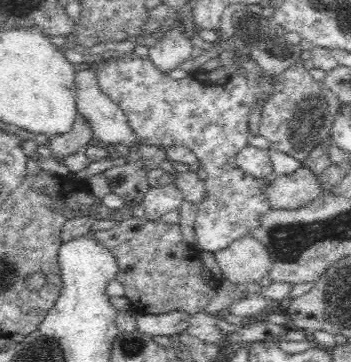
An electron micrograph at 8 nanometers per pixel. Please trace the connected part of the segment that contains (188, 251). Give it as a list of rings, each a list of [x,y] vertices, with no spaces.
[[[129,217],[112,229],[97,230],[94,236],[114,254],[117,263],[114,278],[123,285],[124,296],[135,314],[181,311],[198,315],[199,332],[195,332],[198,340],[208,344],[219,344],[224,340],[226,334],[217,327],[215,314],[205,311],[205,306],[217,292],[218,280],[205,267],[198,251],[183,239],[179,223]]]

